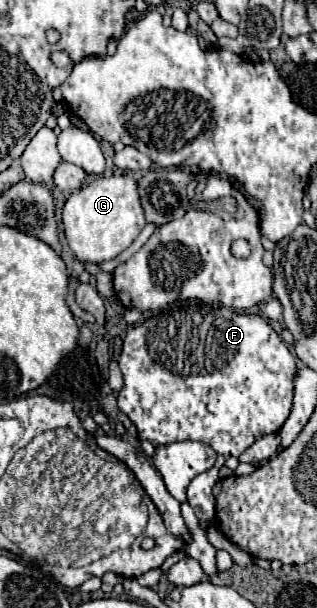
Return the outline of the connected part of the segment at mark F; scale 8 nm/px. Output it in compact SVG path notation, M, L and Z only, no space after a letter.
M199 305L199 307L175 307L167 313L157 313L151 319L145 319L141 325L135 325L133 329L127 331L125 339L123 339L123 351L119 357L121 363L121 373L123 373L123 389L117 397L119 401L119 409L133 421L133 425L137 427L137 435L141 441L151 441L153 445L167 445L167 443L175 443L175 441L201 441L211 445L211 449L217 453L217 463L208 471L199 474L191 481L189 489L187 489L187 503L193 507L195 515L201 521L201 527L205 527L205 523L211 525L211 521L215 519L215 497L213 497L213 487L219 481L217 473L223 467L223 463L231 457L231 455L241 455L247 447L253 445L253 439L259 439L267 433L277 433L283 423L289 417L291 411L291 401L293 401L293 377L295 377L295 359L289 353L285 341L275 333L275 329L267 323L267 319L263 319L261 315L249 315L249 313L237 313L229 307L217 307L217 305Z

